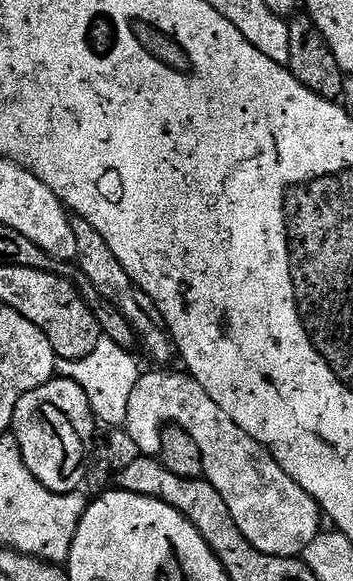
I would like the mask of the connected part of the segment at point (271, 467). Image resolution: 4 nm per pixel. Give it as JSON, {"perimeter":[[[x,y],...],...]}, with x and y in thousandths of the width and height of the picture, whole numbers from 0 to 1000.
{"perimeter":[[[439,633],[431,644],[397,642],[377,682],[365,682],[354,721],[354,738],[377,750],[397,783],[448,783],[456,744],[482,731],[510,733],[558,757],[575,787],[575,823],[626,847],[671,909],[717,943],[788,960],[847,960],[864,941],[887,936],[909,916],[898,861],[819,821],[737,761],[671,737],[538,644],[482,644],[473,633]]]}

